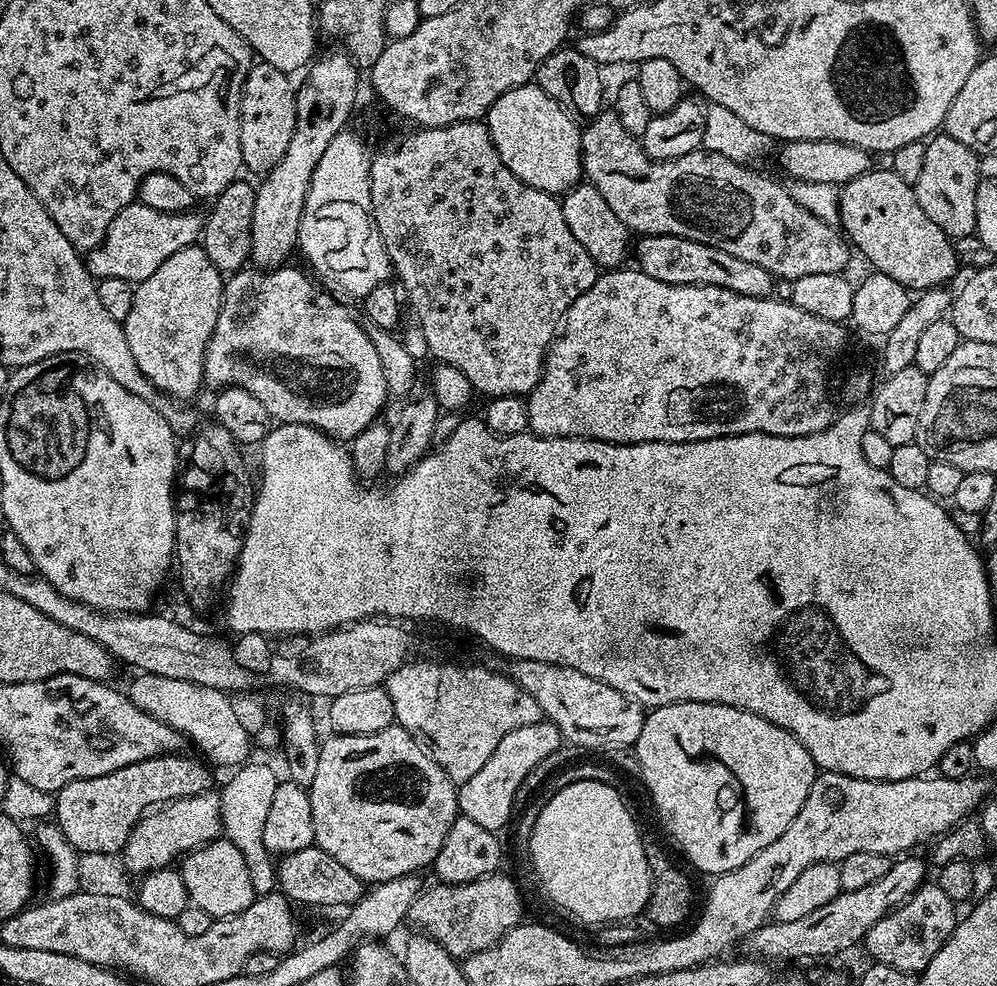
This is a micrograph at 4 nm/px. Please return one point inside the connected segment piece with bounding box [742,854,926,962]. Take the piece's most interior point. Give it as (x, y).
(843, 922)

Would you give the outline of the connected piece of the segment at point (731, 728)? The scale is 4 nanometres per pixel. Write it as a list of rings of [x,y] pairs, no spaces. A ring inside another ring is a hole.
[[[687,700],[651,709],[645,715],[642,734],[636,739],[635,752],[640,776],[652,795],[653,806],[664,815],[685,858],[698,871],[709,872],[712,878],[738,870],[738,866],[750,862],[758,850],[770,846],[770,842],[794,822],[818,775],[806,746],[802,746],[794,734],[766,722],[766,718],[758,714],[725,704]]]

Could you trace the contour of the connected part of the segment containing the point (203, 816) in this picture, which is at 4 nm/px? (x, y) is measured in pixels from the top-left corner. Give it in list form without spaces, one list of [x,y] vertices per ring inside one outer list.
[[[209,790],[190,798],[172,800],[169,804],[159,805],[155,810],[141,816],[128,838],[122,859],[129,873],[153,872],[175,865],[193,848],[199,848],[201,844],[208,844],[211,840],[219,840],[221,836],[220,793]]]

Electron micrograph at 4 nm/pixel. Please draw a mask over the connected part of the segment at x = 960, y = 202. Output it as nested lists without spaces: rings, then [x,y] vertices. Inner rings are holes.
[[[936,134],[926,143],[926,159],[914,186],[918,206],[949,238],[972,236],[976,231],[976,191],[980,181],[981,157],[955,138]]]

